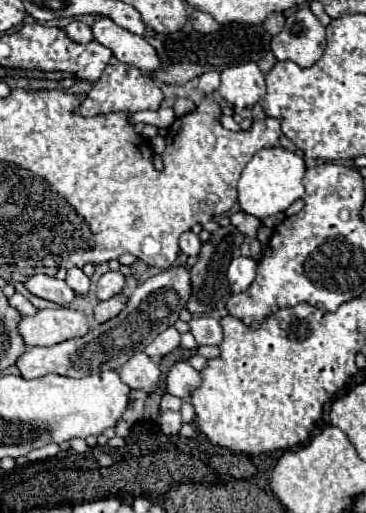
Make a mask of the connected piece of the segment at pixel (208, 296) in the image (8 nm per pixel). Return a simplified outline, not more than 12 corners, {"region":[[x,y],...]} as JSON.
{"region":[[220,227],[190,269],[186,309],[206,315],[230,299],[226,269],[244,235]]}

